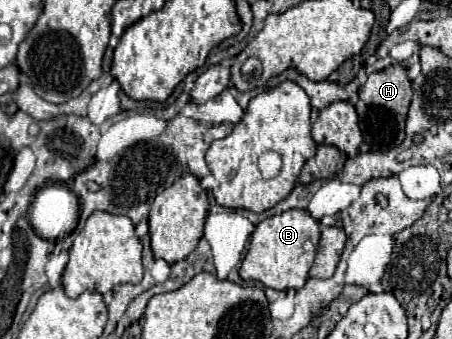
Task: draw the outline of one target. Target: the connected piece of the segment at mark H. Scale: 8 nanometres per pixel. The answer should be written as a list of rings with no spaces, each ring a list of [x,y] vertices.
[[[390,65],[382,71],[368,75],[366,83],[360,89],[360,101],[356,103],[356,111],[360,117],[364,143],[372,151],[390,151],[404,141],[404,123],[410,101],[412,101],[412,87],[406,77],[406,67]]]

